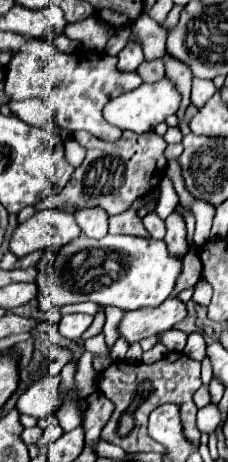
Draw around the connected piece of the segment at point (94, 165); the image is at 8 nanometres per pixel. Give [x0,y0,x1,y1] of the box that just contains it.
[36,131,166,215]

